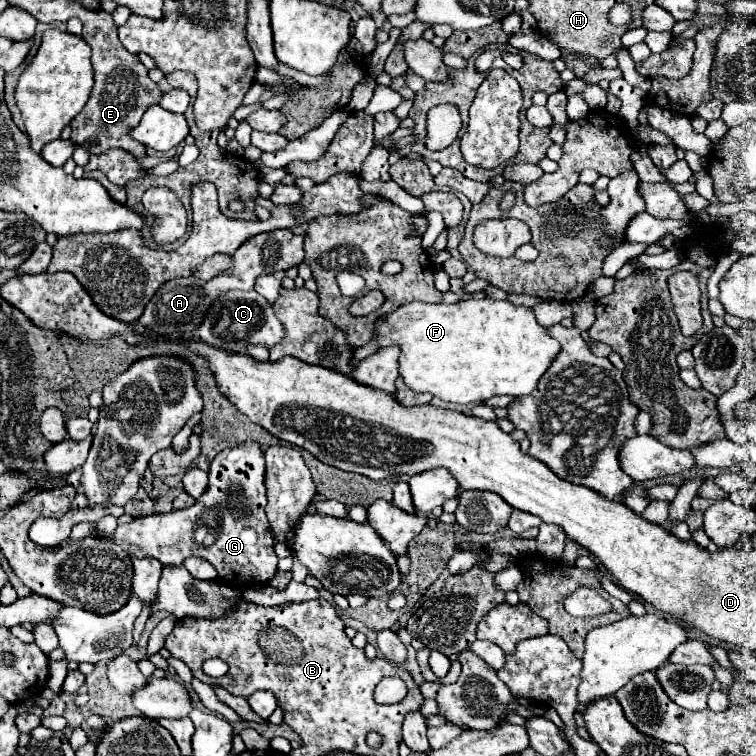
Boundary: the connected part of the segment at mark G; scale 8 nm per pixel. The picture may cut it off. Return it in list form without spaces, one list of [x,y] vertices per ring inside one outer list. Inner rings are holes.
[[[246,441],[234,449],[224,449],[212,463],[210,463],[210,485],[208,489],[204,491],[204,495],[188,509],[184,511],[170,511],[170,513],[154,513],[154,515],[146,515],[146,517],[136,517],[132,519],[130,523],[124,523],[124,525],[118,525],[112,539],[116,541],[116,545],[124,547],[130,551],[130,555],[138,557],[138,559],[144,559],[144,557],[150,557],[150,559],[158,559],[164,567],[180,567],[184,563],[184,559],[188,557],[200,557],[200,559],[206,559],[216,571],[218,571],[218,579],[226,585],[232,585],[232,587],[242,587],[242,583],[246,585],[258,585],[258,583],[268,583],[274,573],[276,573],[276,553],[274,553],[274,537],[272,537],[272,531],[270,531],[270,525],[268,525],[268,519],[266,519],[266,513],[264,513],[264,507],[266,507],[266,487],[264,487],[264,453],[260,451],[260,445],[258,443],[252,443],[252,441]],[[236,503],[242,503],[246,505],[248,509],[246,511],[238,511],[236,509]]]

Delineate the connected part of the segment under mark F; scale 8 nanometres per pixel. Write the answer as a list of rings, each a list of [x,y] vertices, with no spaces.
[[[470,299],[470,301],[458,301],[458,303],[420,303],[420,301],[412,301],[412,303],[406,303],[402,307],[398,307],[396,311],[392,313],[386,313],[382,315],[376,325],[374,325],[374,339],[376,339],[376,349],[384,349],[384,347],[400,347],[400,357],[398,357],[398,365],[400,365],[400,377],[402,381],[406,383],[408,389],[412,389],[414,393],[432,393],[434,397],[442,399],[442,401],[450,401],[450,403],[460,403],[460,405],[476,405],[476,403],[484,403],[488,401],[490,397],[494,395],[514,395],[514,397],[522,397],[522,395],[528,395],[536,389],[538,385],[538,379],[546,373],[546,369],[550,367],[552,359],[558,355],[560,351],[560,343],[552,337],[546,335],[546,329],[540,327],[536,323],[536,317],[532,313],[530,307],[516,307],[508,301],[494,301],[494,299]]]

